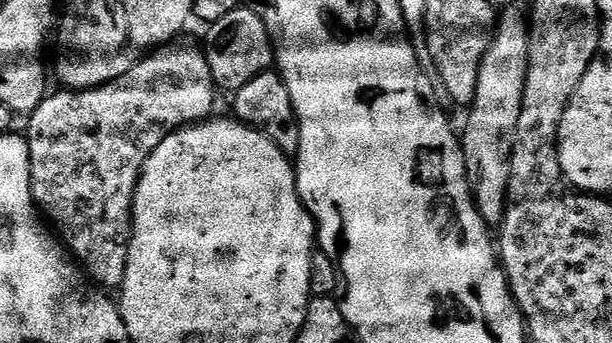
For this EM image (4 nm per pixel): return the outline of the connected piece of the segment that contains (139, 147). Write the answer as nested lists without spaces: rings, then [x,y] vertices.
[[[173,42],[168,46],[162,46],[142,56],[137,63],[131,66],[131,70],[127,70],[127,74],[123,74],[106,84],[101,84],[98,88],[57,90],[61,92],[55,93],[54,96],[53,93],[46,95],[41,105],[33,112],[28,113],[27,116],[27,120],[29,120],[29,132],[26,131],[24,133],[24,138],[29,147],[29,169],[31,170],[29,189],[33,192],[33,202],[43,213],[44,219],[50,225],[52,225],[51,223],[54,224],[52,227],[55,229],[60,243],[68,249],[72,259],[84,269],[88,279],[94,285],[100,286],[105,290],[110,290],[109,288],[113,288],[113,290],[120,289],[123,278],[125,277],[127,254],[129,253],[129,236],[133,232],[133,222],[131,219],[133,214],[133,195],[137,189],[137,183],[139,182],[141,171],[147,162],[147,158],[157,149],[159,142],[163,142],[172,132],[202,123],[214,115],[213,99],[219,95],[219,92],[213,82],[211,66],[207,66],[207,58],[200,47],[192,48],[189,44],[181,43]]]

